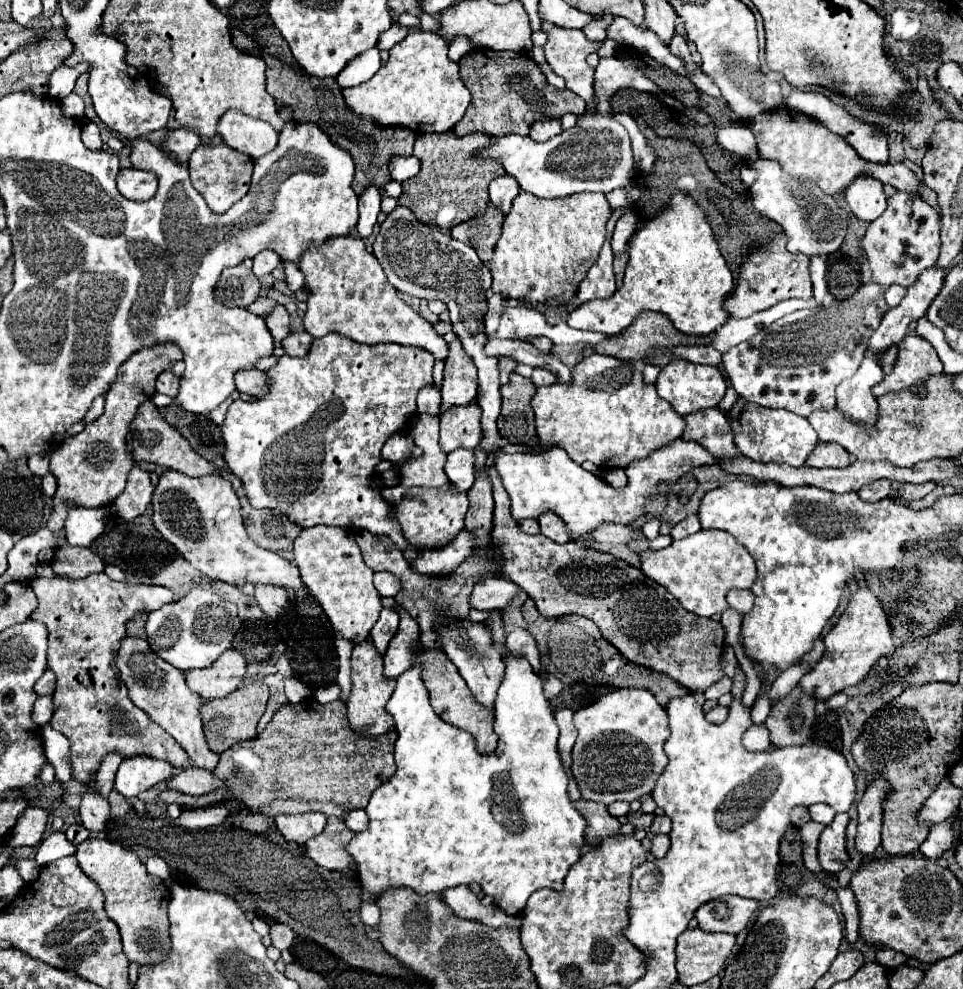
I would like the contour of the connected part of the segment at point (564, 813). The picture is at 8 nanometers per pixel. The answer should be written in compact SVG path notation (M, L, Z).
M508 654L502 658L504 664L506 664L506 672L504 672L504 678L502 678L502 684L498 688L498 694L496 694L496 706L494 706L494 732L498 736L498 748L494 754L490 756L484 756L484 754L478 754L476 752L476 746L474 746L474 740L468 732L462 732L458 730L456 726L452 724L446 724L444 720L440 720L432 706L430 706L430 700L428 700L428 690L420 678L420 670L418 666L412 666L408 672L400 674L398 680L396 680L396 690L392 694L392 698L388 700L386 704L386 710L394 716L396 720L396 732L398 732L398 740L396 740L396 750L394 750L394 758L396 758L396 774L392 776L392 780L384 782L378 790L374 790L370 802L368 802L368 830L366 832L360 832L354 836L354 840L348 844L348 852L354 856L356 864L358 864L358 878L360 878L360 884L362 884L362 898L372 902L374 896L378 896L384 888L398 888L398 886L408 886L420 894L428 894L428 892L440 892L444 888L452 888L452 886L458 886L458 884L472 884L472 882L478 882L482 886L482 892L492 896L494 902L510 916L518 916L524 906L526 906L526 900L532 892L536 892L538 888L554 888L554 890L560 890L562 884L564 884L564 876L568 872L568 868L578 862L580 858L580 848L584 846L584 828L586 828L586 820L584 816L572 806L572 800L568 798L568 792L566 792L566 784L568 784L568 778L564 774L564 768L562 768L562 762L560 762L560 756L558 756L558 750L556 750L556 740L558 740L558 726L556 726L556 720L554 720L554 712L550 708L550 702L542 690L542 678L532 670L530 662L524 658L524 656L514 656L514 654Z

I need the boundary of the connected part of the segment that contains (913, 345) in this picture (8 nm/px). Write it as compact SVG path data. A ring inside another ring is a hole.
M910 334L898 346L898 358L892 372L872 388L872 394L876 398L900 390L920 394L920 386L924 386L930 374L942 374L942 362L930 342Z

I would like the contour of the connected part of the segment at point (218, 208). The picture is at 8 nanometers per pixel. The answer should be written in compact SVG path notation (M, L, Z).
M224 142L218 146L198 146L198 150L194 150L188 158L190 180L196 186L196 190L204 196L208 208L216 214L226 212L234 202L244 198L244 194L248 192L248 186L250 186L252 166L254 166L254 162L250 156L246 156L242 152L234 152L234 148L230 148Z

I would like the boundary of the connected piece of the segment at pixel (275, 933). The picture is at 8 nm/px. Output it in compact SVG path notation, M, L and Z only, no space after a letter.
M274 922L274 924L270 926L270 938L272 938L272 946L276 946L278 950L286 950L286 948L290 948L292 942L294 942L294 932L292 932L290 926Z

